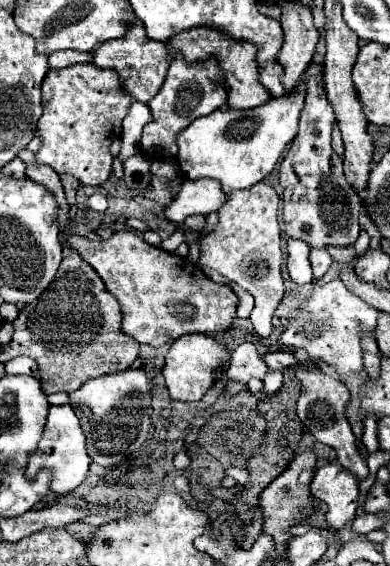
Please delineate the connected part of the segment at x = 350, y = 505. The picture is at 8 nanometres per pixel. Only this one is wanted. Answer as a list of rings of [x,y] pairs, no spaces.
[[[338,462],[324,464],[316,470],[310,490],[312,494],[328,504],[328,526],[334,530],[344,528],[358,508],[358,484],[360,480]]]

